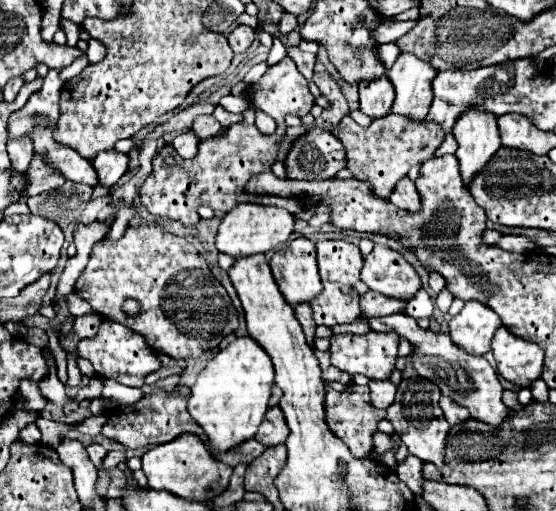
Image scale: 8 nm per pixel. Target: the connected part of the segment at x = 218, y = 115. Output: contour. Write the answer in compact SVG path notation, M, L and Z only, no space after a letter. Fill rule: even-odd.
M220 105L215 108L213 116L218 120L222 128L228 128L231 124L235 124L243 120L241 114L230 113Z

